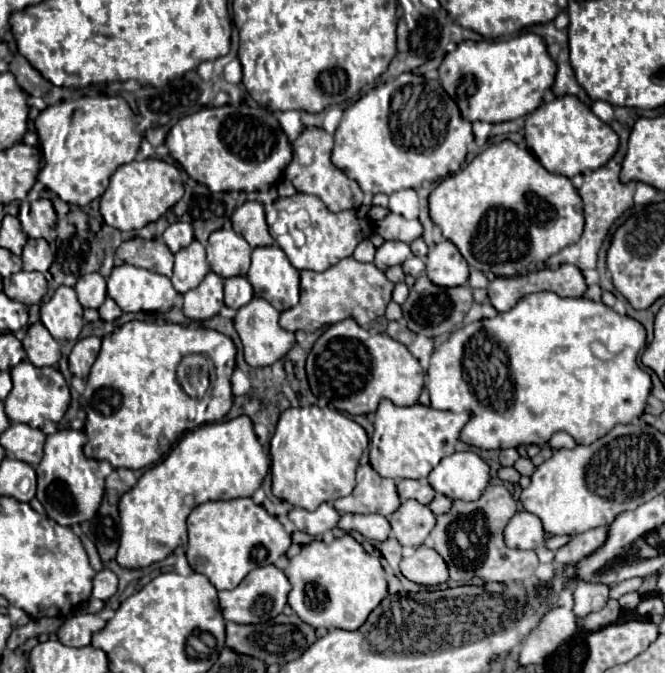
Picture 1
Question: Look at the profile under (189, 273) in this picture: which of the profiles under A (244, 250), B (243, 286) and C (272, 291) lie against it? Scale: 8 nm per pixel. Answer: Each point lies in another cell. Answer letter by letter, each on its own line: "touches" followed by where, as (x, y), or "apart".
A: touches (206, 258)
B: apart
C: apart

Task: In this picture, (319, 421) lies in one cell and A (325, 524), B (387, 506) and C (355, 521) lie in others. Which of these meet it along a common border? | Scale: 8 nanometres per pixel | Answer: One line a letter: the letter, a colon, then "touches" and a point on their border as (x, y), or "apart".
A: touches (315, 508)
B: touches (354, 485)
C: apart

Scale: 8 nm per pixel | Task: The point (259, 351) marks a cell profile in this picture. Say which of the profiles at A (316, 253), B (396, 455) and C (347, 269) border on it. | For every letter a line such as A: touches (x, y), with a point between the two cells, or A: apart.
A: apart
B: apart
C: touches (282, 327)

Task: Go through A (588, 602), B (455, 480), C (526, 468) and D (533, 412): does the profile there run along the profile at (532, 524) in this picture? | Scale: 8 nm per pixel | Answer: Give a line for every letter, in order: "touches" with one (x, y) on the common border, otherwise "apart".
A: apart
B: apart
C: apart
D: apart

